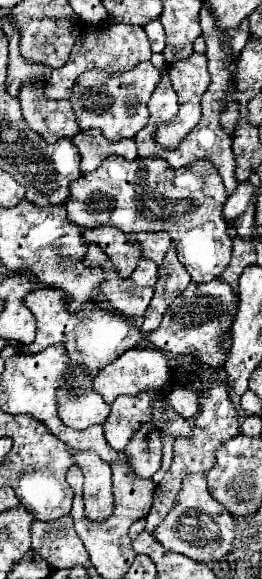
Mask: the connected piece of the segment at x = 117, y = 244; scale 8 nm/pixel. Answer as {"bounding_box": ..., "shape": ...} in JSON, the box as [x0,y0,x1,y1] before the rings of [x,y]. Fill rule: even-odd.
{"bounding_box":[82,227,140,279],"shape":[[[96,227],[96,229],[84,229],[82,231],[86,245],[98,245],[108,259],[114,263],[118,275],[122,279],[128,279],[132,271],[136,269],[136,263],[140,259],[138,247],[126,243],[126,235],[116,227]]]}

